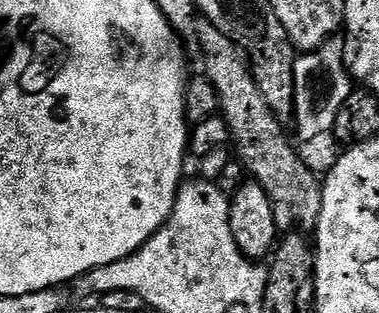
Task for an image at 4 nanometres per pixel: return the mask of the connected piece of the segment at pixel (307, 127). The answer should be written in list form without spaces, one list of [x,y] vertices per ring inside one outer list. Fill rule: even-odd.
[[[333,36],[316,50],[301,53],[294,64],[294,94],[296,116],[294,127],[304,142],[312,142],[323,134],[331,135],[336,129],[338,112],[354,93],[352,78],[348,75],[348,58],[344,55],[344,42]]]

